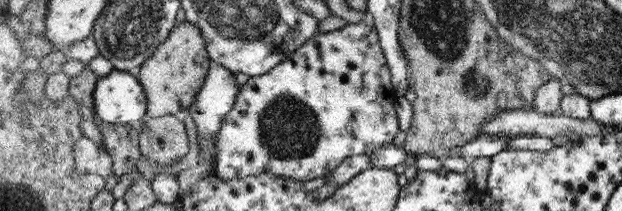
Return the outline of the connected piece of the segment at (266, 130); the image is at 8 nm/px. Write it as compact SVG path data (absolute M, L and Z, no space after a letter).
M363 20L329 33L319 32L272 72L251 77L241 87L236 108L220 131L216 174L227 179L275 174L303 182L324 177L347 157L369 155L393 142L400 130L394 106L397 99L375 23L369 26Z

